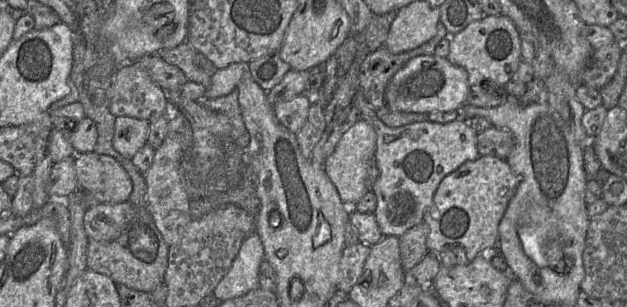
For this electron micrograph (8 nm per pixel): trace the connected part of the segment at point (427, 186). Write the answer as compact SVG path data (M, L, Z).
M362 92L361 95L360 93L353 94L352 103L360 109L362 120L368 122L376 132L374 161L378 167L379 175L371 186L371 191L377 198L377 205L373 214L383 236L399 237L423 221L424 213L431 205L435 191L442 179L464 162L480 156L477 149L478 133L468 121L462 118L449 123L436 123L426 120L392 128L385 125L376 116Z

